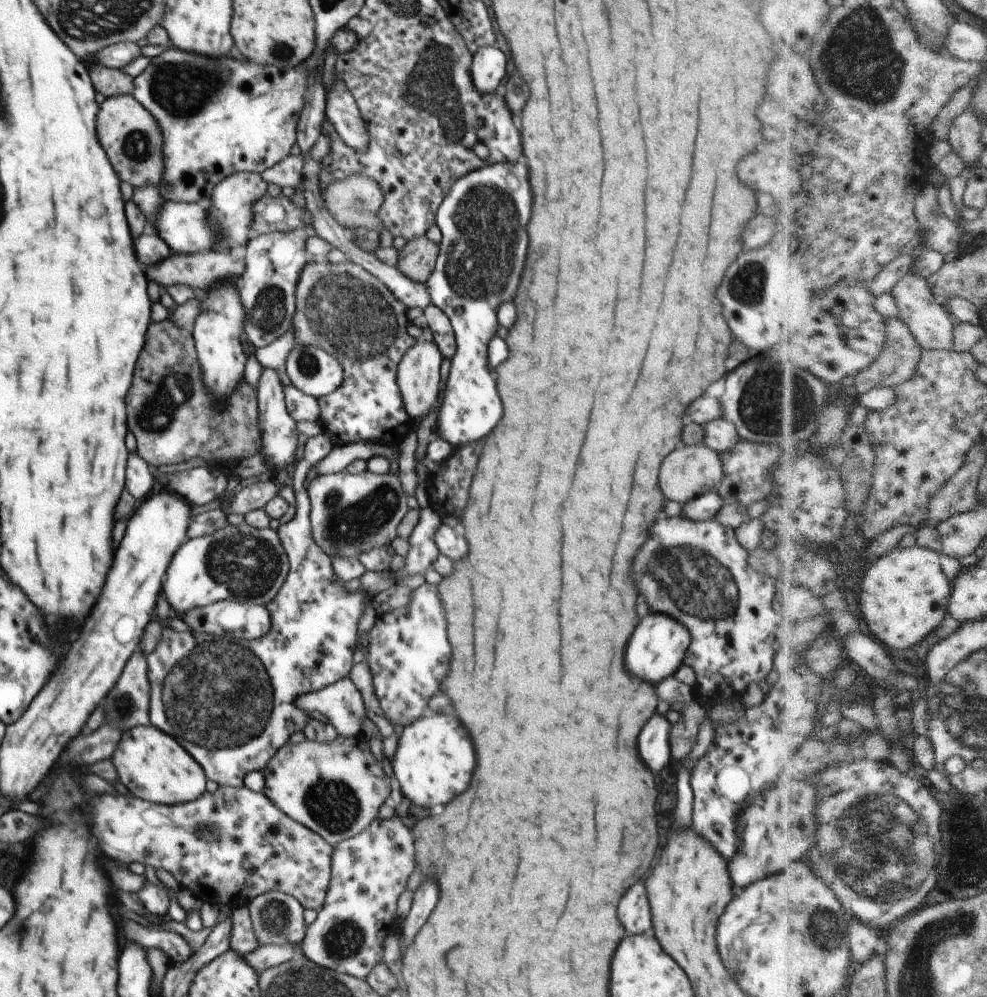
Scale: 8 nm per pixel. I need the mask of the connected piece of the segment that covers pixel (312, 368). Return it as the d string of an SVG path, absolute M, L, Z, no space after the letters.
M298 342L288 354L285 367L292 386L316 400L337 390L344 379L342 364L328 350Z

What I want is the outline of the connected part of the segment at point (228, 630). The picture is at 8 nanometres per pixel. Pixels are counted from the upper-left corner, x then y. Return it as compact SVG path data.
M220 600L211 603L209 606L192 608L192 610L177 616L186 623L190 631L224 636L233 641L261 638L270 631L272 624L270 612L265 606L253 604L249 601L240 603L236 600Z

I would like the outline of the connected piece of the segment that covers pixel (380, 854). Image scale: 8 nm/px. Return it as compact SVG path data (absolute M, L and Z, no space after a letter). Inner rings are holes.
M397 815L387 820L375 819L360 834L334 844L332 847L331 876L322 909L305 934L301 951L305 958L334 973L340 972L366 979L376 962L383 960L384 938L390 932L397 932L396 906L402 892L407 890L407 882L416 868L414 838Z

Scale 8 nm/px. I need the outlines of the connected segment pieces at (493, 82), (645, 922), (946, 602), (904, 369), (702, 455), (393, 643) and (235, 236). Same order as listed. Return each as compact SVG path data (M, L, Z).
M480 48L473 56L471 75L482 94L494 94L506 76L506 56L498 48Z
M644 882L634 884L624 894L618 906L618 918L628 934L644 934L646 930L652 932L652 914Z
M922 546L897 549L866 571L860 608L871 632L889 648L908 650L928 638L950 615L954 587L944 572L941 553Z
M889 318L889 341L886 342L885 352L881 358L869 369L856 377L853 392L858 394L868 394L874 388L896 388L898 389L904 382L908 382L912 376L916 375L922 361L925 350L920 345L914 332L902 319Z
M705 443L696 446L684 446L674 450L660 468L660 490L666 496L666 500L674 500L685 505L694 498L706 494L706 492L717 491L724 476L721 454L709 448Z
M422 584L420 588L412 591L412 600L408 606L377 615L376 624L368 634L368 666L373 677L374 694L379 709L384 712L388 722L392 725L409 726L424 714L430 713L428 701L440 692L440 684L450 672L450 658L452 648L446 638L446 618L436 585Z
M240 172L224 178L217 186L214 186L210 196L210 214L212 224L218 224L218 236L220 244L216 244L215 250L230 251L235 246L245 246L250 240L250 230L252 230L252 206L256 200L260 200L267 194L268 183L262 179L260 173Z

